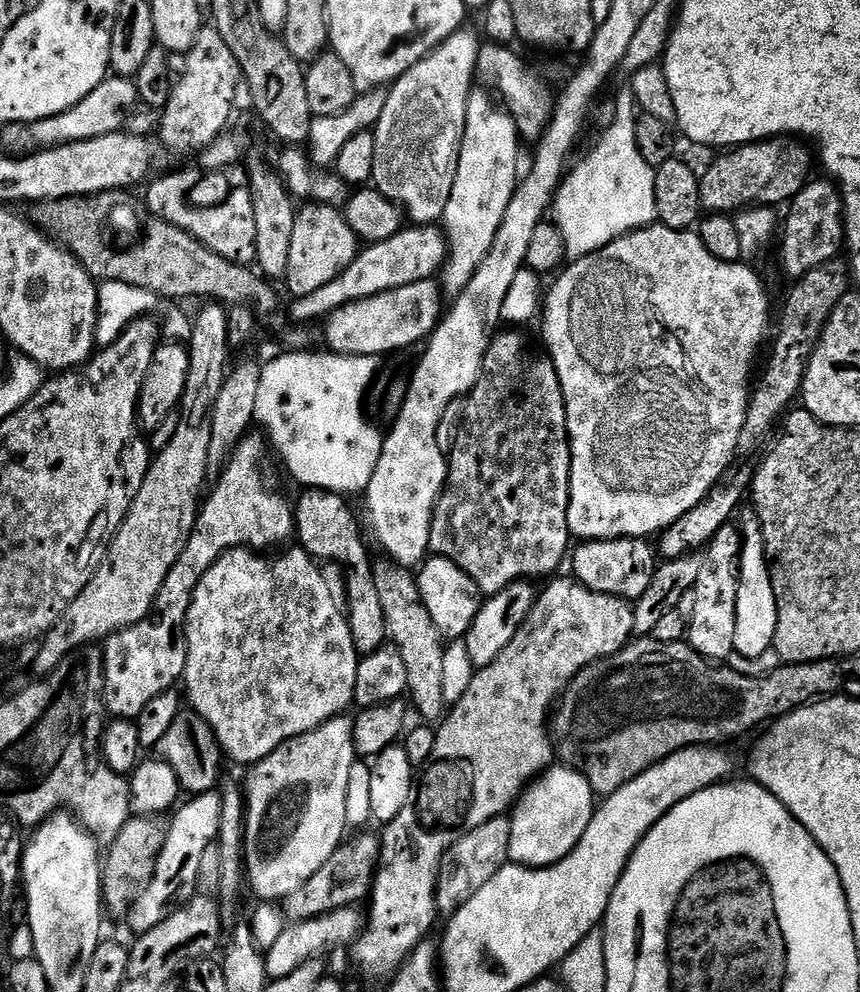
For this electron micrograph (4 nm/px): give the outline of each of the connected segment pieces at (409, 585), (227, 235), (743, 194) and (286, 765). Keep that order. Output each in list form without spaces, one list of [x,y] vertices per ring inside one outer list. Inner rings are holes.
[[[380,558],[372,565],[374,574],[374,586],[378,586],[378,598],[382,602],[382,614],[386,614],[386,630],[388,631],[388,640],[391,647],[402,654],[402,663],[406,666],[406,682],[408,683],[407,695],[410,699],[411,707],[421,716],[424,722],[440,722],[446,715],[446,709],[449,707],[446,702],[446,694],[442,694],[442,658],[446,641],[441,636],[438,626],[434,626],[434,618],[430,618],[430,610],[422,602],[422,594],[417,577],[409,569],[401,564],[393,564],[387,558]]]
[[[196,166],[184,168],[181,172],[168,172],[165,176],[157,175],[147,185],[149,188],[146,203],[149,210],[158,218],[186,230],[220,257],[234,261],[236,264],[251,265],[256,259],[256,222],[249,189],[235,187],[227,196],[226,202],[222,202],[219,206],[194,207],[190,203],[190,197],[194,186],[198,186],[201,175],[201,169]]]
[[[777,136],[775,140],[744,144],[717,156],[720,157],[700,176],[700,207],[708,214],[736,214],[753,206],[787,205],[813,175],[813,149],[800,138]]]
[[[341,714],[335,720],[328,720],[322,726],[318,726],[313,732],[304,732],[301,736],[296,736],[292,740],[287,740],[282,746],[278,746],[278,750],[274,750],[266,758],[262,758],[257,764],[251,765],[247,769],[248,781],[242,784],[242,791],[246,797],[246,807],[244,810],[244,866],[246,869],[247,887],[252,887],[254,891],[260,895],[259,899],[264,902],[280,902],[285,896],[294,894],[294,890],[298,890],[310,878],[314,878],[314,874],[318,874],[318,870],[322,870],[322,866],[330,858],[330,854],[334,854],[334,850],[338,850],[340,845],[346,839],[344,830],[349,827],[346,818],[347,806],[347,786],[350,784],[350,768],[354,766],[358,760],[356,747],[352,741],[352,720],[347,715]]]

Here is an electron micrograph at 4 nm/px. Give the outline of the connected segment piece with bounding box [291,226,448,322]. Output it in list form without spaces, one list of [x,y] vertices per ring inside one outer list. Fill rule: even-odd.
[[[405,226],[394,238],[386,238],[386,242],[368,244],[361,247],[359,254],[334,278],[334,282],[326,282],[314,294],[298,297],[291,301],[293,321],[323,321],[334,310],[346,306],[350,302],[358,302],[362,298],[370,298],[374,294],[382,294],[386,290],[398,290],[398,286],[410,286],[410,282],[431,280],[444,267],[448,259],[448,238],[436,226]]]

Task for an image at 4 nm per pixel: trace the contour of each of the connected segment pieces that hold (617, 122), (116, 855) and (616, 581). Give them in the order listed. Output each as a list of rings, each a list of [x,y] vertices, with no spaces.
[[[624,86],[624,89],[616,96],[616,117],[609,122],[608,129],[601,134],[596,149],[561,180],[550,212],[553,217],[556,215],[554,223],[565,242],[565,257],[581,260],[583,256],[602,250],[610,242],[614,242],[620,236],[625,236],[628,232],[637,232],[640,228],[647,228],[649,224],[657,223],[656,203],[654,202],[656,170],[650,167],[646,158],[642,158],[642,154],[638,154],[638,142],[634,138],[637,115],[637,104],[632,96],[631,87]]]
[[[133,815],[126,822],[126,826],[122,826],[118,838],[114,838],[114,842],[107,845],[100,873],[100,894],[103,907],[106,912],[108,908],[110,915],[123,917],[141,890],[150,882],[156,859],[168,834],[169,825],[160,820],[163,819],[159,815]]]
[[[644,538],[590,540],[577,543],[570,556],[571,575],[590,590],[635,602],[642,594],[646,594],[658,567],[657,549],[653,545],[651,548],[648,544],[651,543]]]

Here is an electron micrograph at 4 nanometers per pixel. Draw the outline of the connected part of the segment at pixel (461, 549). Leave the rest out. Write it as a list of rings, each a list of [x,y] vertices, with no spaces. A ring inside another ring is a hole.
[[[508,330],[512,332],[497,331],[492,337],[490,346],[486,350],[486,358],[482,362],[482,370],[478,382],[468,393],[464,404],[464,417],[460,420],[460,429],[456,432],[456,441],[452,444],[452,452],[447,453],[448,481],[444,483],[444,492],[438,498],[436,509],[432,512],[432,525],[430,526],[429,549],[435,555],[446,558],[463,570],[473,582],[480,587],[485,597],[490,597],[495,592],[506,590],[506,586],[521,582],[535,581],[535,576],[548,578],[560,563],[565,563],[570,552],[568,540],[568,503],[570,502],[570,486],[572,485],[572,445],[568,442],[568,419],[566,418],[566,406],[562,386],[558,382],[558,374],[554,370],[552,361],[547,358],[535,360],[528,349],[528,340],[520,330]]]

